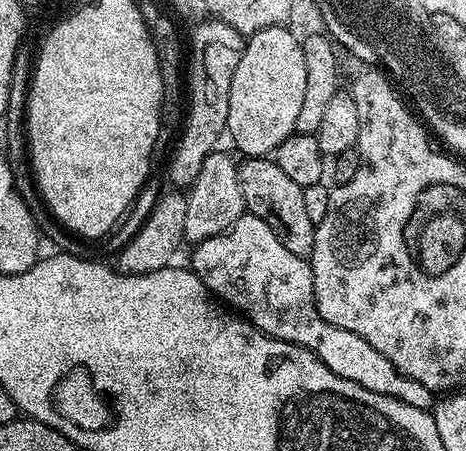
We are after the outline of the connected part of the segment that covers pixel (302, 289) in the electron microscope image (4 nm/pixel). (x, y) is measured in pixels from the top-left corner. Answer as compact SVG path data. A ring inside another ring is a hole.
M244 213L229 230L224 230L218 236L210 236L210 240L202 240L191 247L192 262L190 269L195 272L221 303L235 308L243 317L264 334L278 340L286 340L314 352L330 368L330 372L338 372L346 380L354 380L354 384L362 384L362 388L370 388L370 392L385 394L391 398L402 400L414 408L428 410L433 405L433 391L426 389L418 380L410 380L382 356L382 352L370 348L362 336L354 336L354 332L346 332L346 328L334 328L322 316L314 300L314 276L308 258L299 258L274 236L274 228L266 224L266 220L258 220L258 216Z

